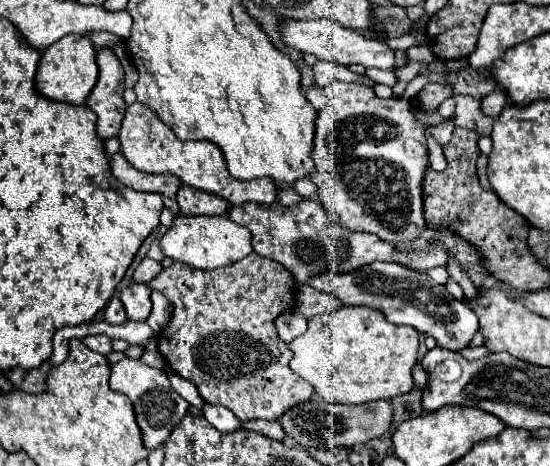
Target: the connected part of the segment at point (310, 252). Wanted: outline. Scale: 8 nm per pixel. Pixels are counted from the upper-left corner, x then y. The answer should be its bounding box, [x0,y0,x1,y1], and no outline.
[228,199,448,283]

